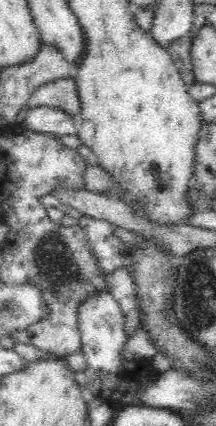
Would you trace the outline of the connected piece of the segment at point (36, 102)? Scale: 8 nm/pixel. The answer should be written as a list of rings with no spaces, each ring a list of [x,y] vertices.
[[[74,76],[62,78],[56,81],[40,84],[32,96],[28,98],[27,106],[54,107],[70,114],[74,122],[81,122],[81,104],[79,101],[77,86]]]

